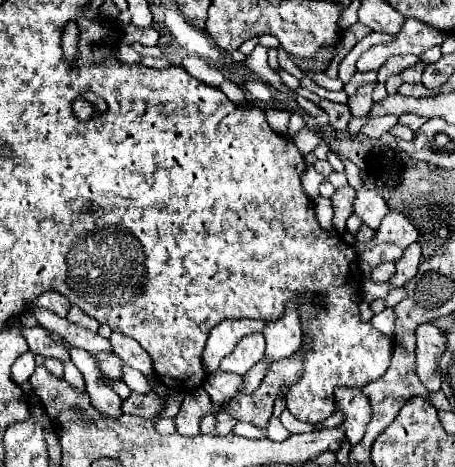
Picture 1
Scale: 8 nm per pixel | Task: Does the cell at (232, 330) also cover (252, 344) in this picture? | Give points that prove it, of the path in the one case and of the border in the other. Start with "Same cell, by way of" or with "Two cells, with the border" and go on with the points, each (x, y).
Two cells, with the border (219, 368), (221, 361), (233, 352), (233, 349), (235, 349), (237, 343), (243, 337), (262, 332)

